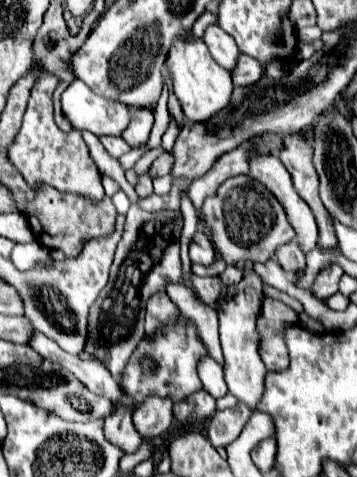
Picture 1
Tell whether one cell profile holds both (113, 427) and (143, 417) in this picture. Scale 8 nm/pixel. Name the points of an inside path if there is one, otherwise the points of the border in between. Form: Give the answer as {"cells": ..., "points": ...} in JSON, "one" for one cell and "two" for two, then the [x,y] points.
{"cells":"two","points":[[132,409],[132,420],[134,423],[134,428],[136,428],[138,434],[140,435],[140,438],[143,441]]}

